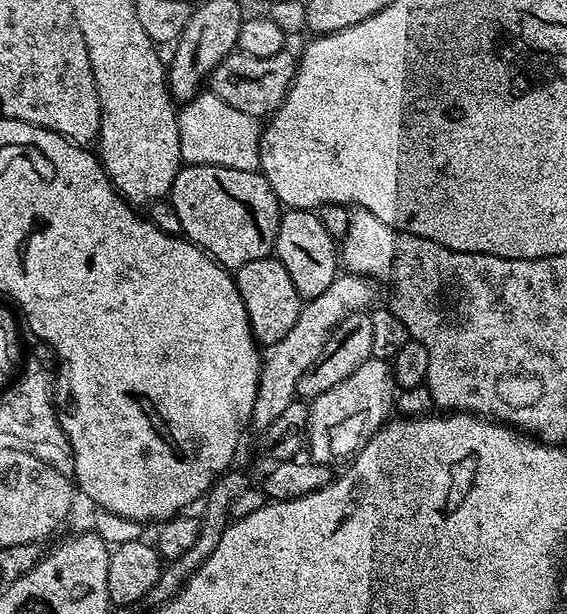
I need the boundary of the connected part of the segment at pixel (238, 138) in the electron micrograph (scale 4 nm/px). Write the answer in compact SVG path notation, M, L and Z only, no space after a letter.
M202 91L181 106L177 119L180 158L185 164L226 165L247 172L259 170L262 123L257 116L228 105L211 91Z

